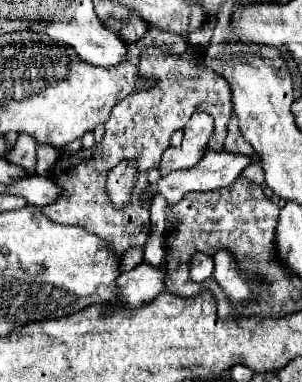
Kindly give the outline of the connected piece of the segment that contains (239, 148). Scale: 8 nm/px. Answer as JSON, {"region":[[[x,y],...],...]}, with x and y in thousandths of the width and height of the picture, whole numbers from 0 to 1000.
{"region":[[[778,301],[758,317],[758,353],[752,353],[752,369],[745,369],[745,395],[778,401],[778,406],[811,406],[811,411],[838,406],[838,385],[805,364]]]}

